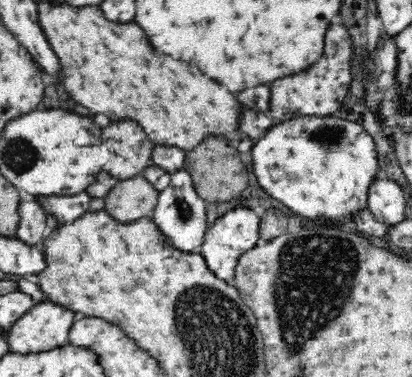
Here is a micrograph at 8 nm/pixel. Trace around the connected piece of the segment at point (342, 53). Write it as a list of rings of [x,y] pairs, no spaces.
[[[331,23],[325,31],[323,57],[317,63],[313,63],[309,69],[305,68],[305,71],[299,71],[295,75],[275,79],[269,85],[271,87],[271,93],[269,93],[271,99],[267,107],[269,117],[279,119],[279,121],[289,121],[297,117],[323,117],[323,115],[331,115],[333,111],[337,111],[341,107],[341,101],[351,81],[349,61],[351,61],[349,33],[343,24]]]

